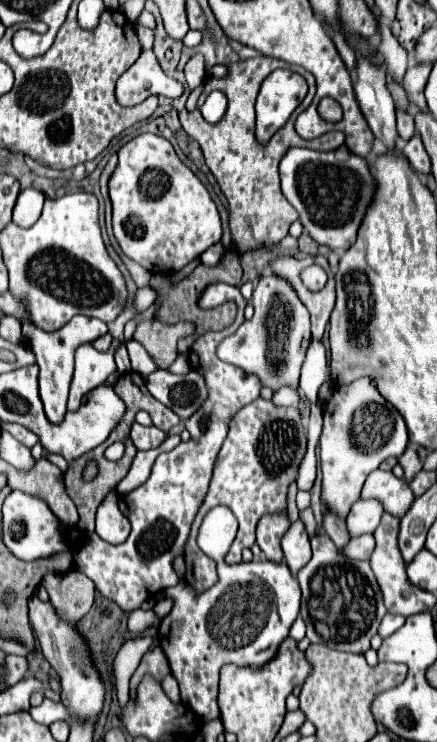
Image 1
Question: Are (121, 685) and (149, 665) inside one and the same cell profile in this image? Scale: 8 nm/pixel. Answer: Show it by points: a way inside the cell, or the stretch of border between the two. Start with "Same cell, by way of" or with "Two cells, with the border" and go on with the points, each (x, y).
Two cells, with the border (132, 691), (130, 689), (131, 678), (133, 677), (135, 670), (139, 667), (141, 660), (144, 658), (144, 655), (146, 655), (146, 653), (154, 647)

